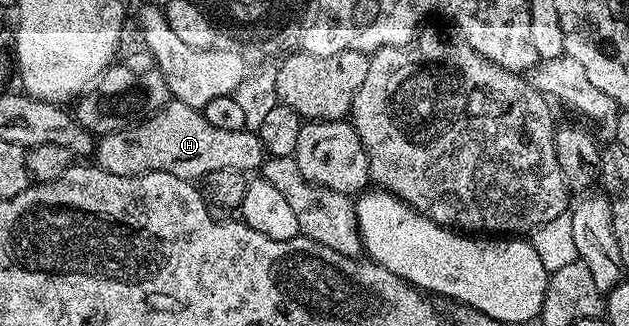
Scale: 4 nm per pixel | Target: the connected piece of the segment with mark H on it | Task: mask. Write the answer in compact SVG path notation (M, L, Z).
M176 101L166 103L164 109L124 131L100 136L95 143L96 166L116 175L142 175L158 171L171 173L180 179L201 181L219 169L256 172L266 158L265 146L256 130L215 129L215 125L211 125L198 108Z

